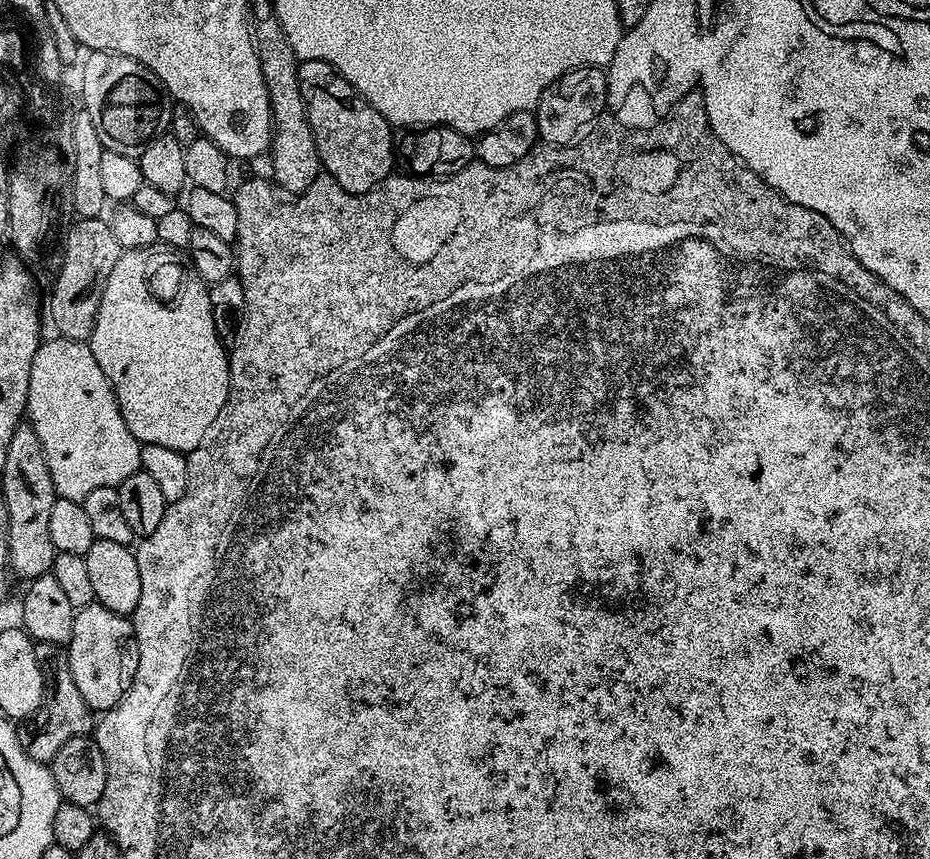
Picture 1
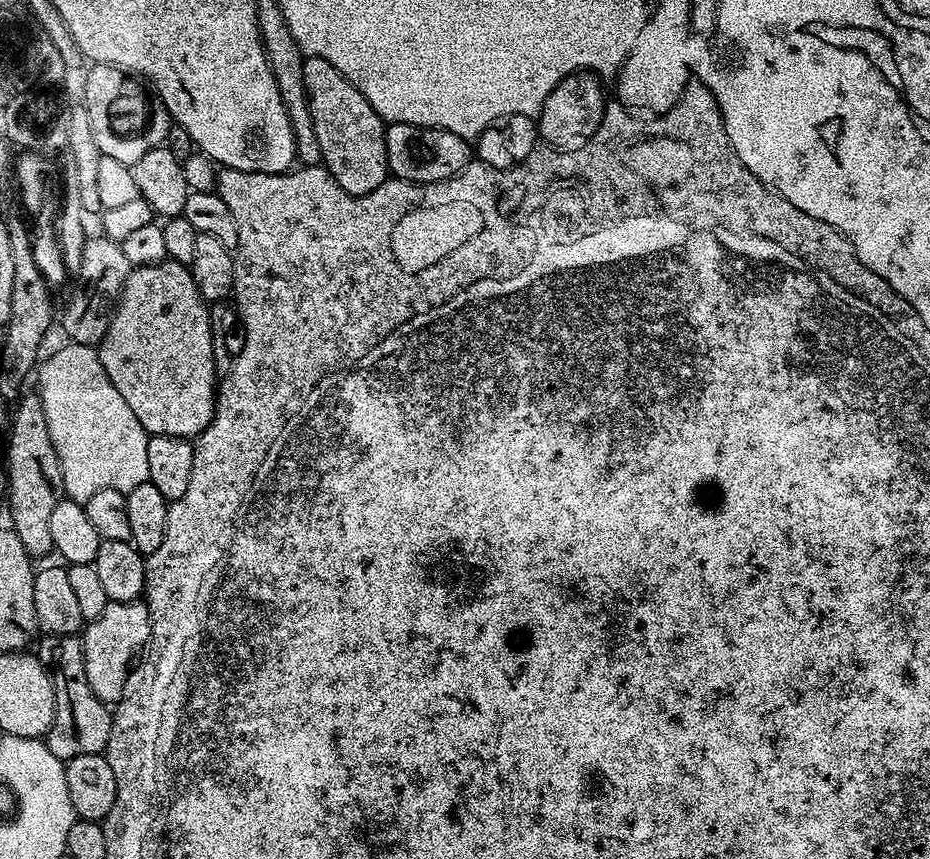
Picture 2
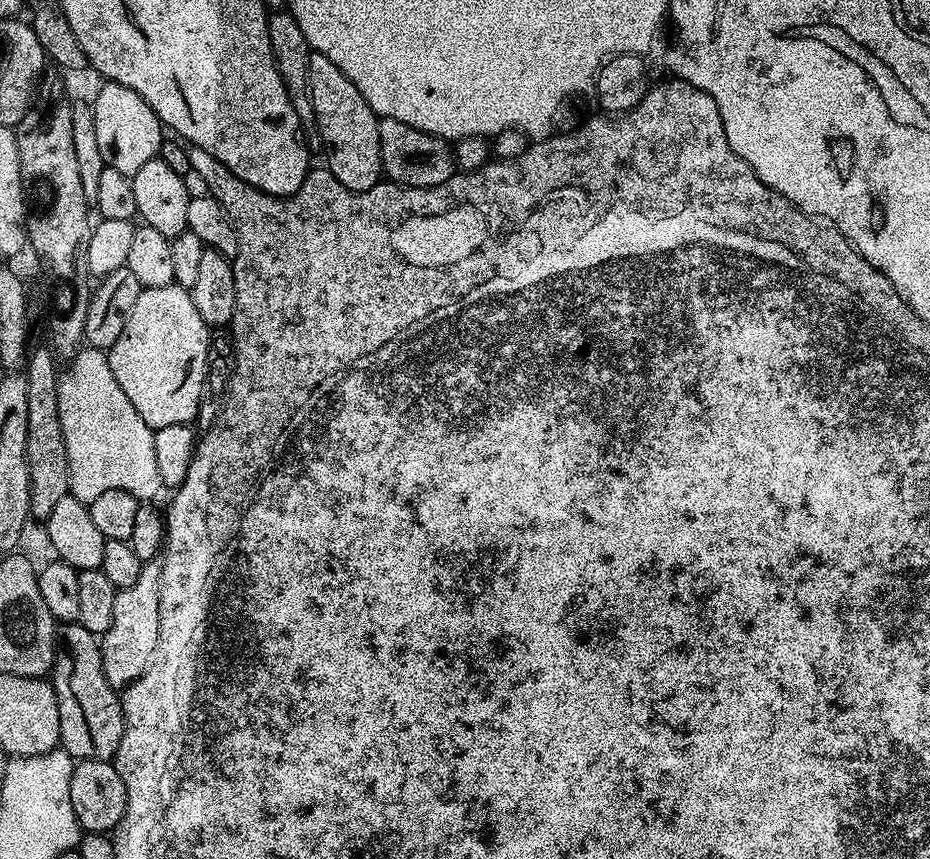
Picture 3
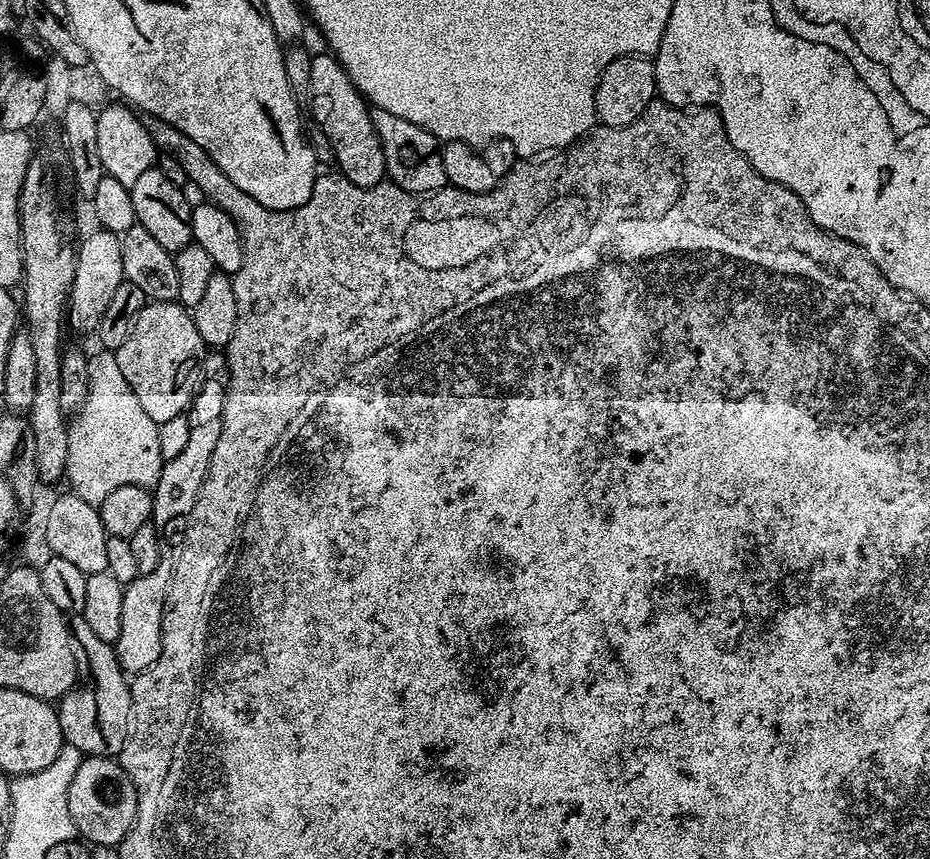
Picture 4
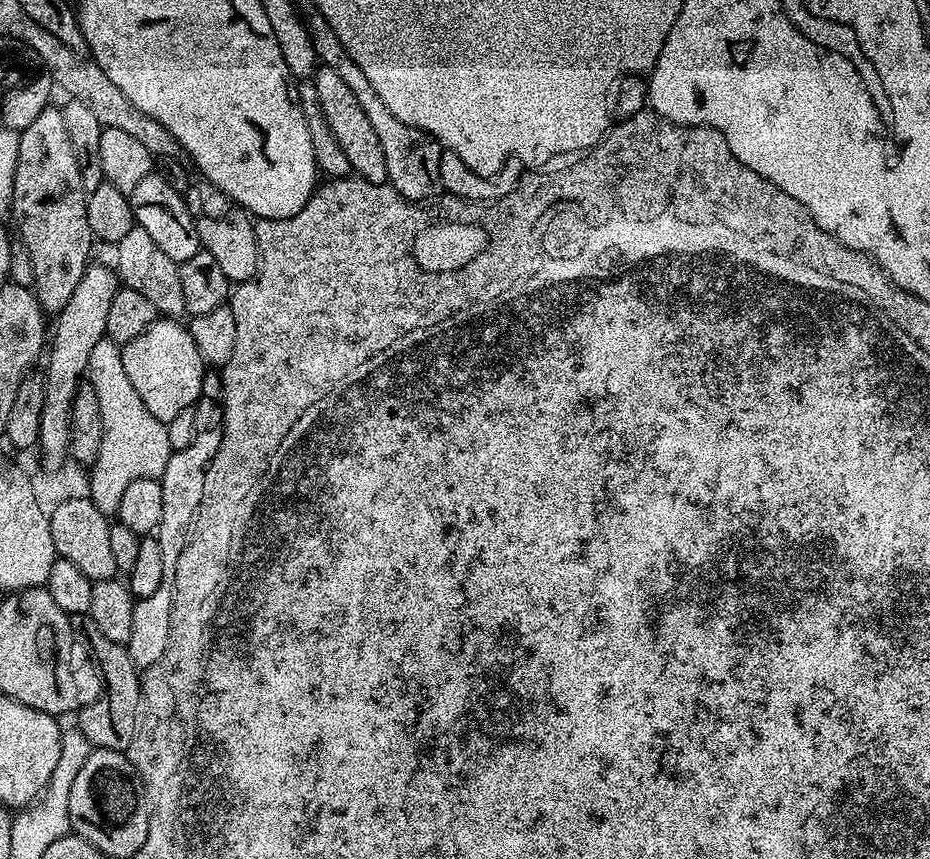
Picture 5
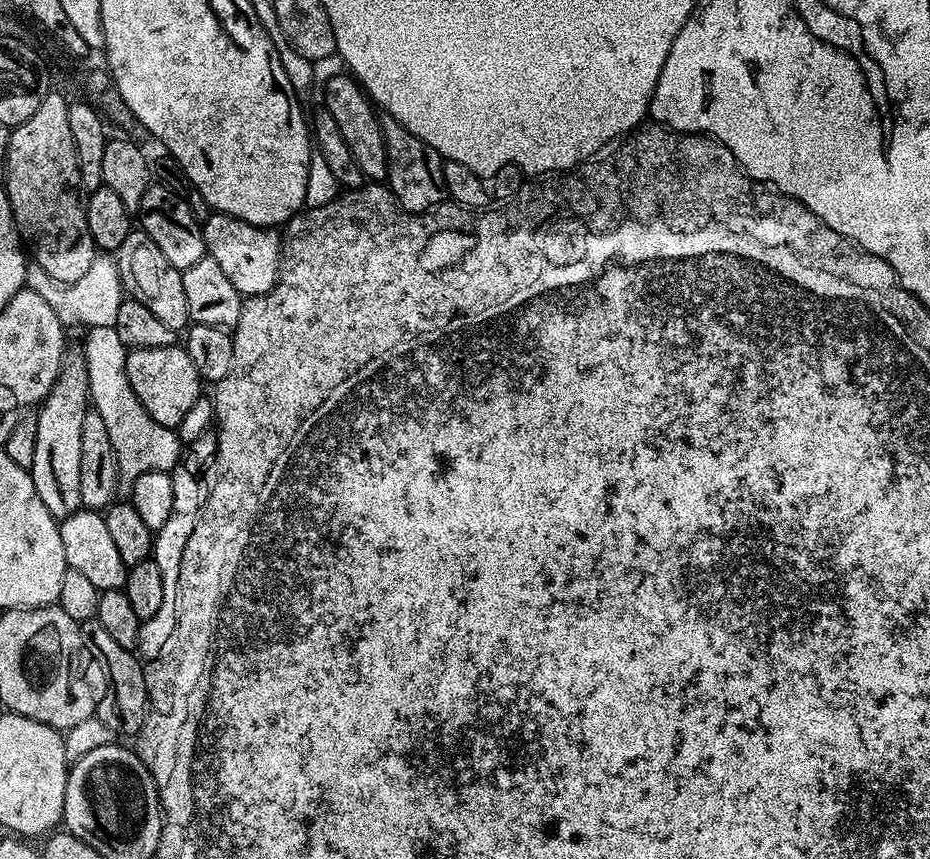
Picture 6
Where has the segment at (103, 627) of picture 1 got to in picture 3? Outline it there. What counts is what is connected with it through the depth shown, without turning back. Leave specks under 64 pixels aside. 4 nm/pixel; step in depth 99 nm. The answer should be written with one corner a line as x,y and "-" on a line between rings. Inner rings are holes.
148,562
141,567
138,574
138,582
134,586
119,589
114,602
114,622
110,630
106,630
104,635
99,637
100,657
102,658
102,674
106,674
106,682
117,690
123,690
132,684
146,670
154,650
158,646
158,586
160,585
160,565
156,562

